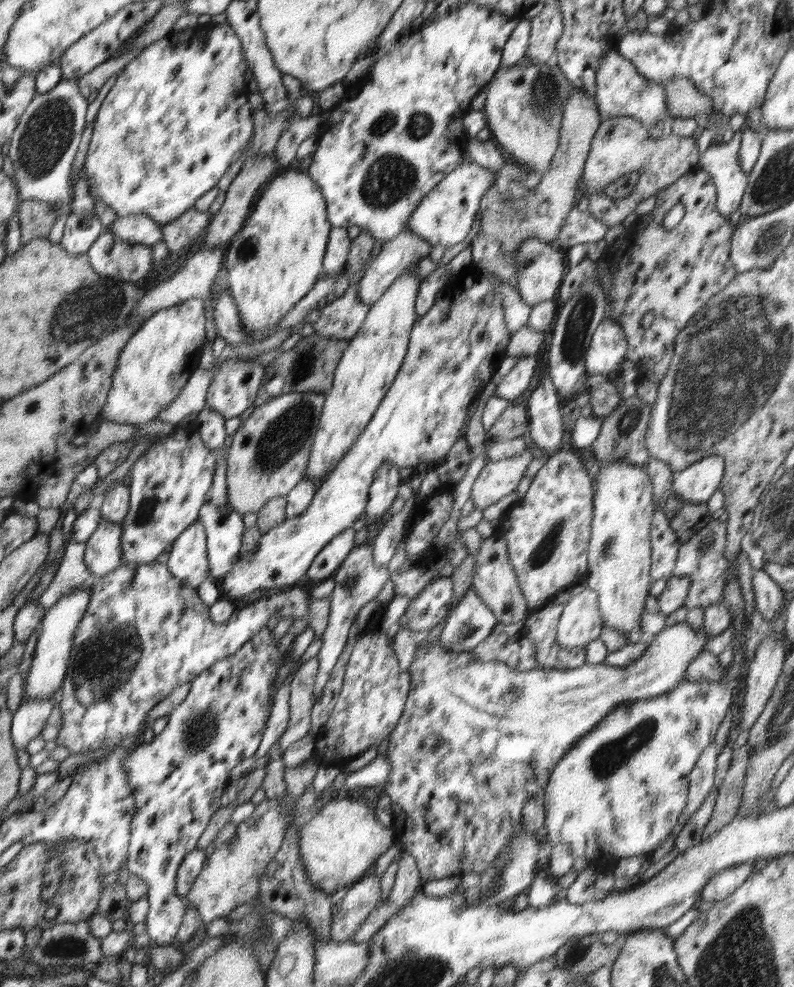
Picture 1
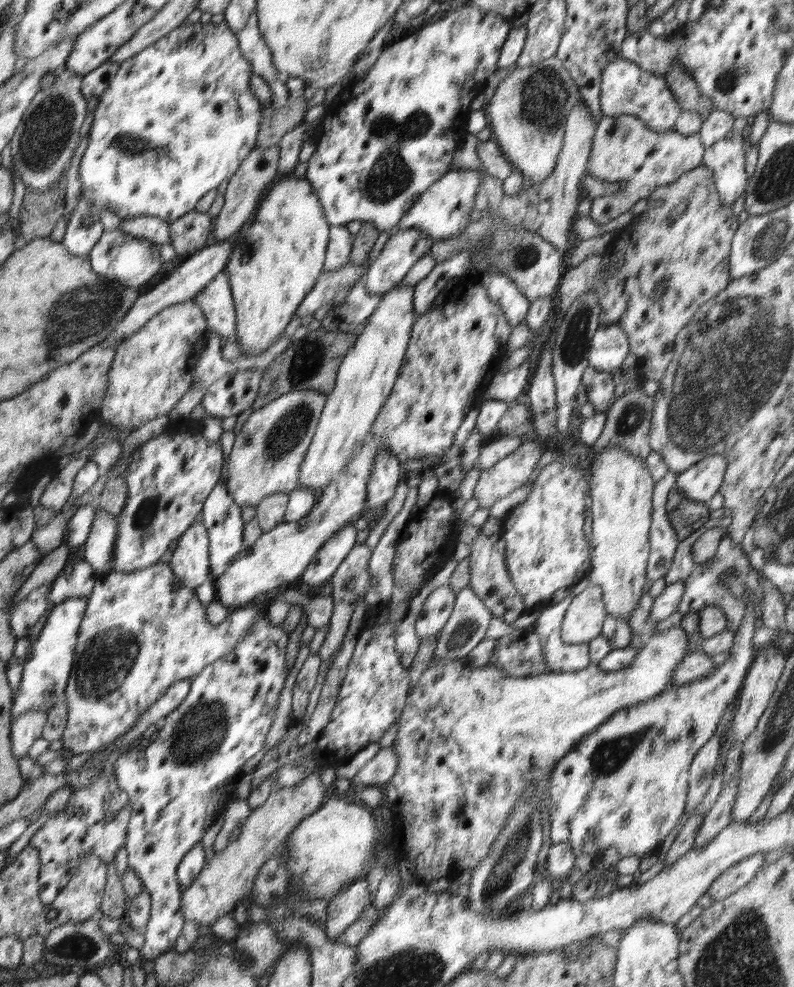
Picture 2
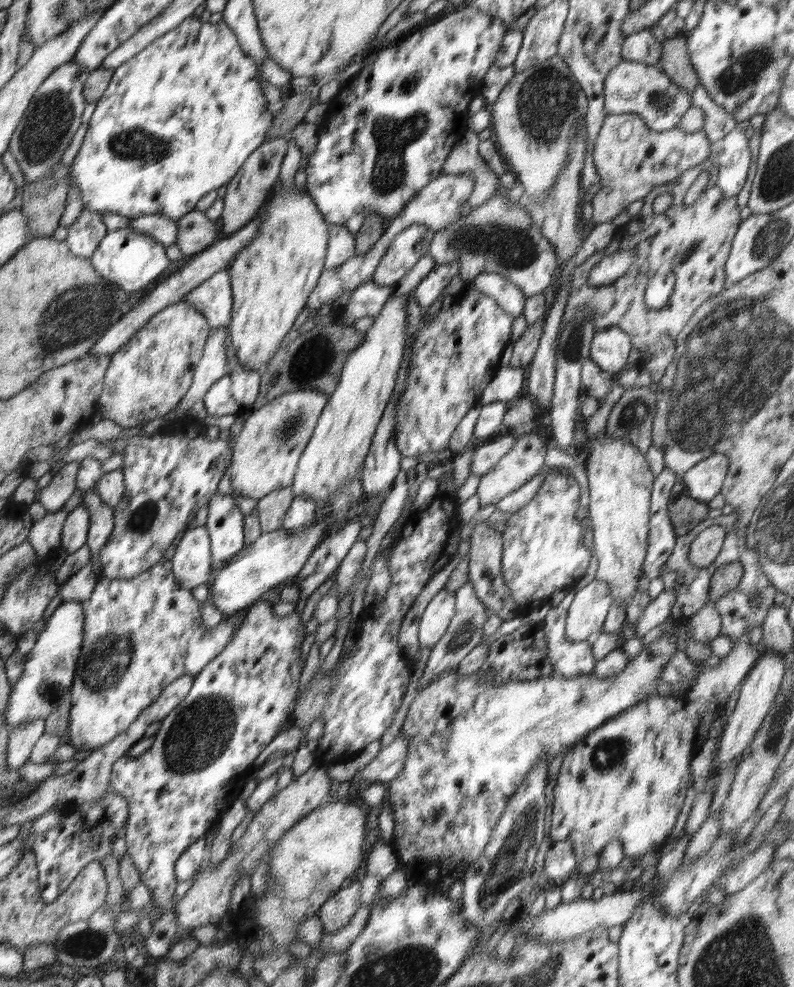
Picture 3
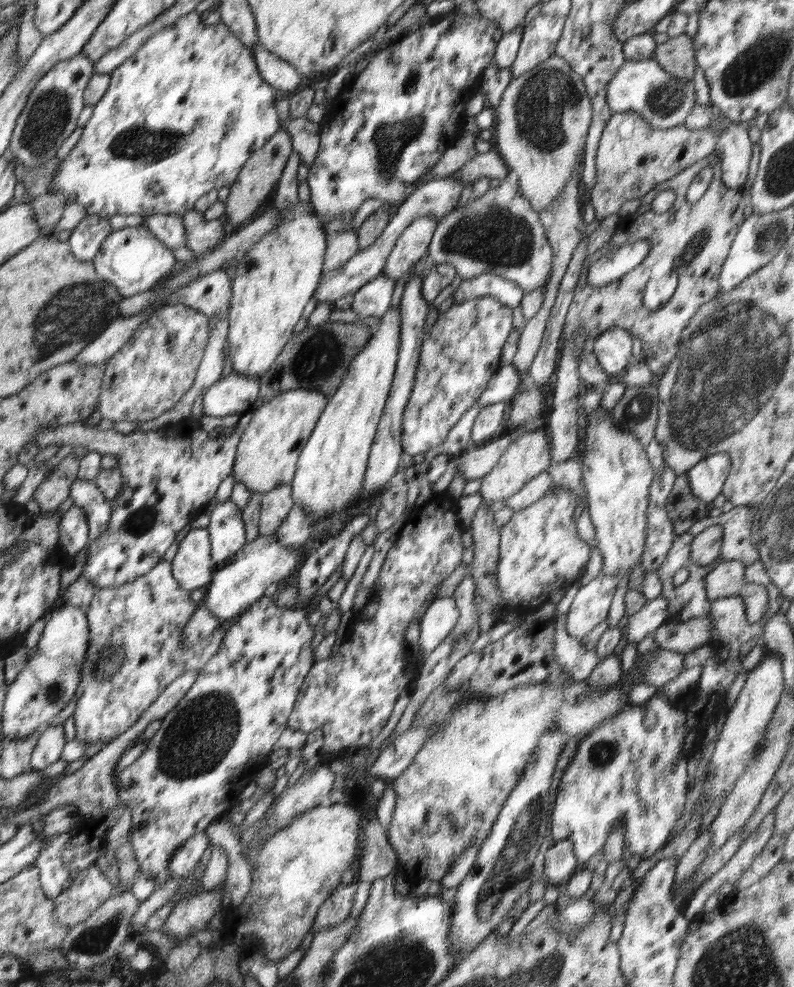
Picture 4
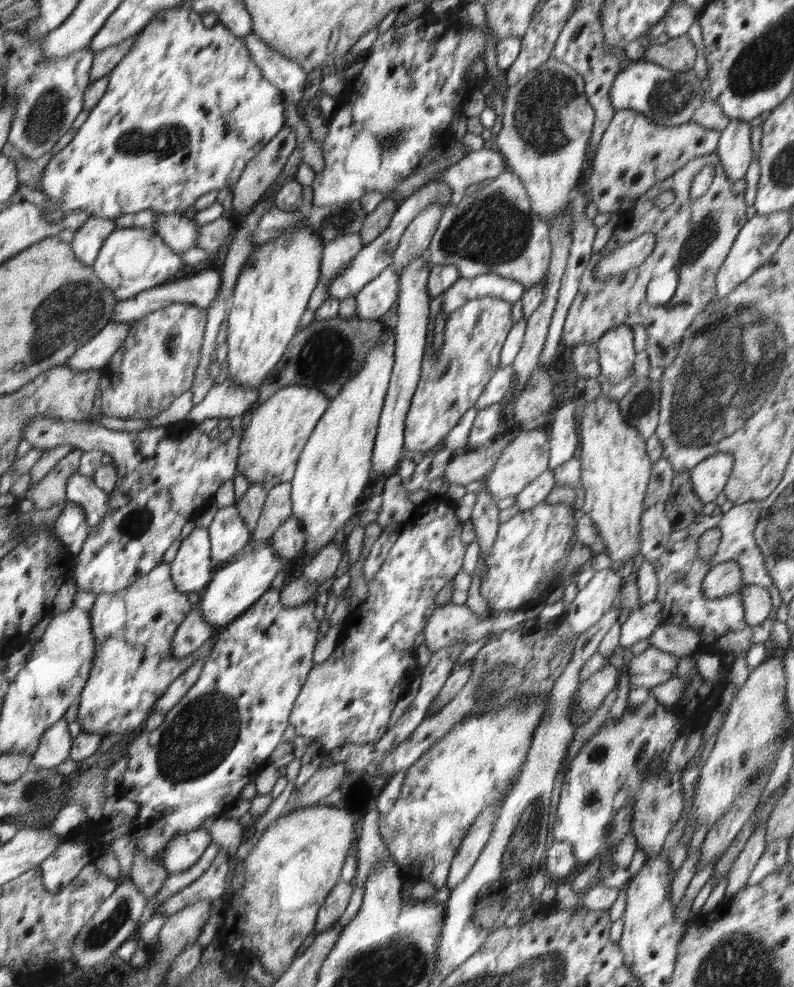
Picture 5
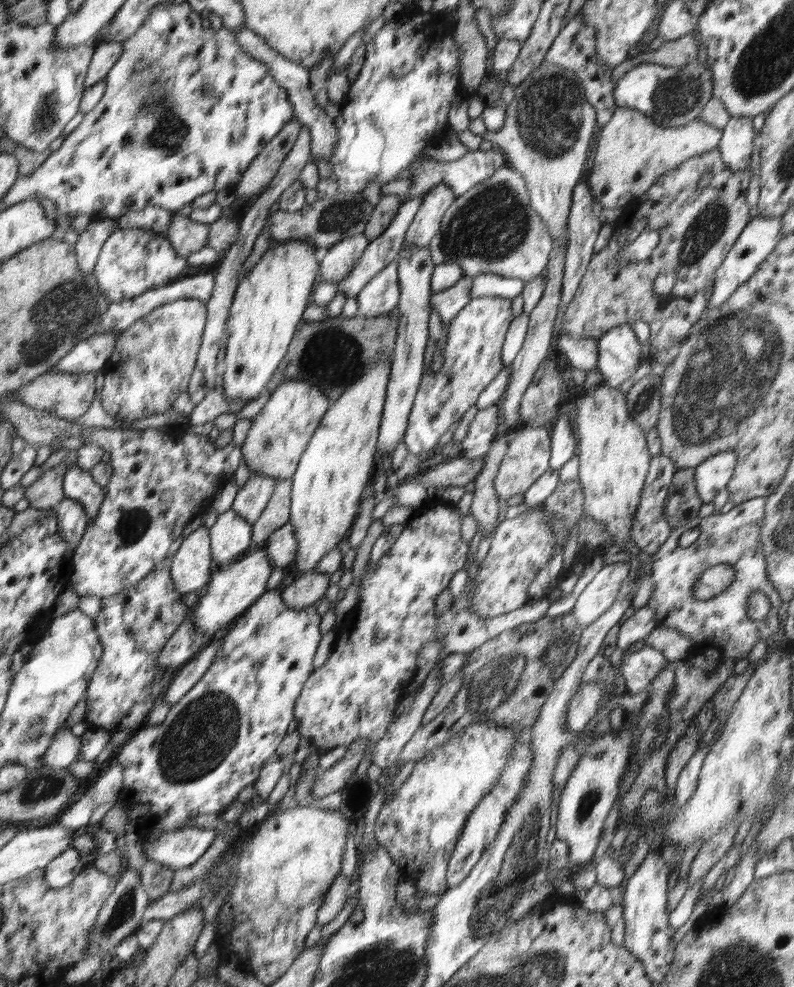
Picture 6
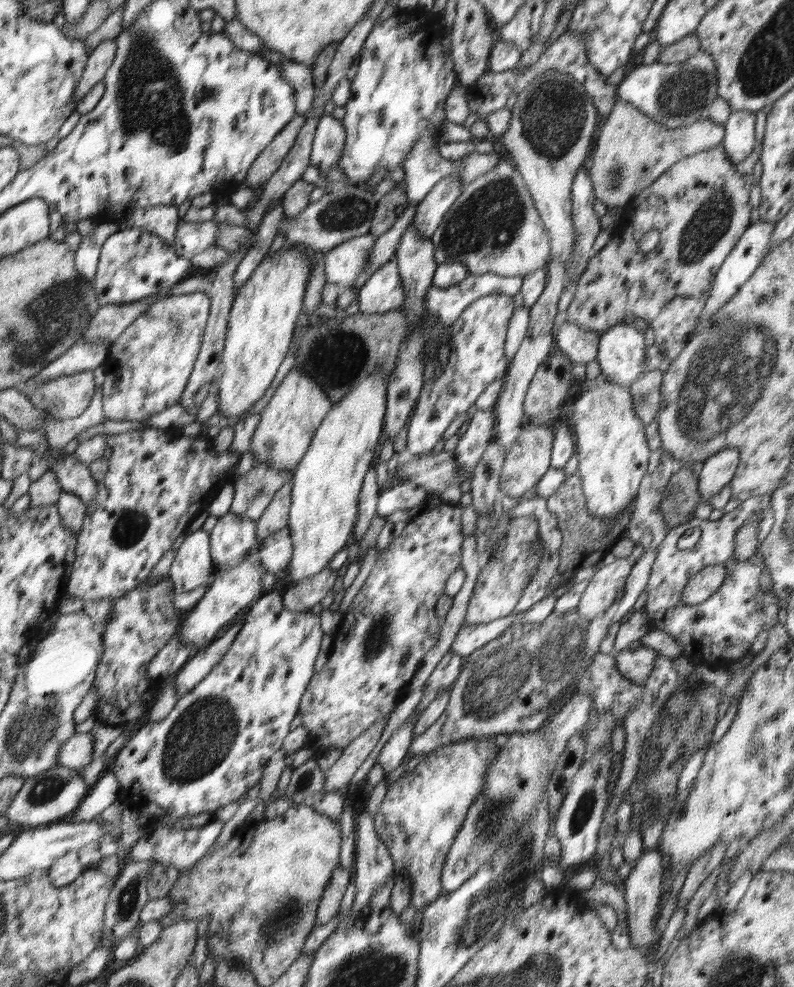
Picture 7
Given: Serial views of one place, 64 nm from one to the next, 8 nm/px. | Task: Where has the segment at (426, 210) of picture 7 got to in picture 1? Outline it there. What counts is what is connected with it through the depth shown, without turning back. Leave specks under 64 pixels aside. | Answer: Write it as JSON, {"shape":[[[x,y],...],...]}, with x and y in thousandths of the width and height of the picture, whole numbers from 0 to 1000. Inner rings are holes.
{"shape":[[[516,233],[505,235],[465,267],[452,284],[450,296],[458,308],[470,308],[520,265],[540,260],[544,251]]]}

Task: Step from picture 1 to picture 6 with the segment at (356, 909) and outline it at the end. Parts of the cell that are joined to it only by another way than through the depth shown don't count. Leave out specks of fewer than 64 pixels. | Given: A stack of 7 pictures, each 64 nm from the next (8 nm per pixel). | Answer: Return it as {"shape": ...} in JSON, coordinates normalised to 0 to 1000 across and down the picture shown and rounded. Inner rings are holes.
{"shape":[[[426,886],[421,891],[403,917],[398,933],[401,939],[411,938],[426,928],[426,925],[437,916],[437,910],[440,910],[438,899],[446,891],[433,889],[429,886]]]}

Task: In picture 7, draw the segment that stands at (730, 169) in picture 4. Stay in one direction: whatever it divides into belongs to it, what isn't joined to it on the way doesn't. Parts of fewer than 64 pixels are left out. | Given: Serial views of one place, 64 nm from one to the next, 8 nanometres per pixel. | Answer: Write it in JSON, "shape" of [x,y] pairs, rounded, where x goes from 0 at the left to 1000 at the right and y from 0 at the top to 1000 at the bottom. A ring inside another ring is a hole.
{"shape":[[[945,111],[922,112],[913,127],[909,149],[919,164],[929,166],[947,155],[952,148],[952,114]]]}

